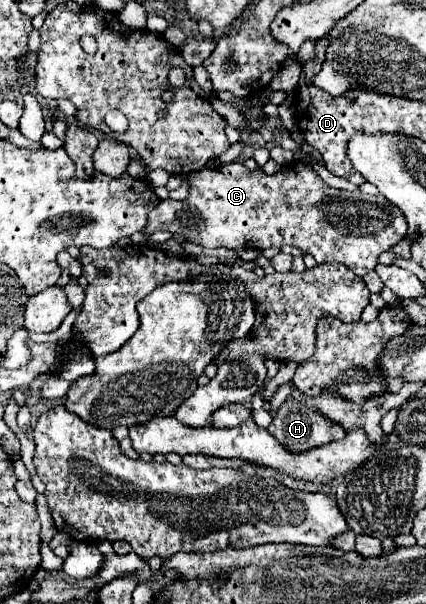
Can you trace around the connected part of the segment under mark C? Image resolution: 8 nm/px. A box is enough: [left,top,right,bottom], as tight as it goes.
[145,161,407,277]

